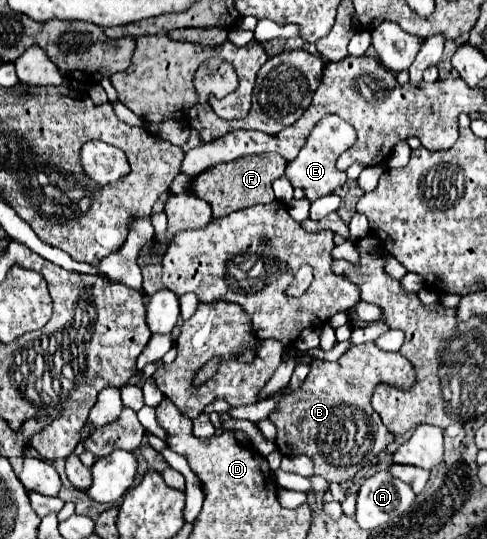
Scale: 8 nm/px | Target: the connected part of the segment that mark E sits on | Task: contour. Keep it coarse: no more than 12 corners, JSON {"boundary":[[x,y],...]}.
{"boundary":[[322,118],[286,178],[314,202],[346,182],[336,158],[356,142],[352,124]]}

